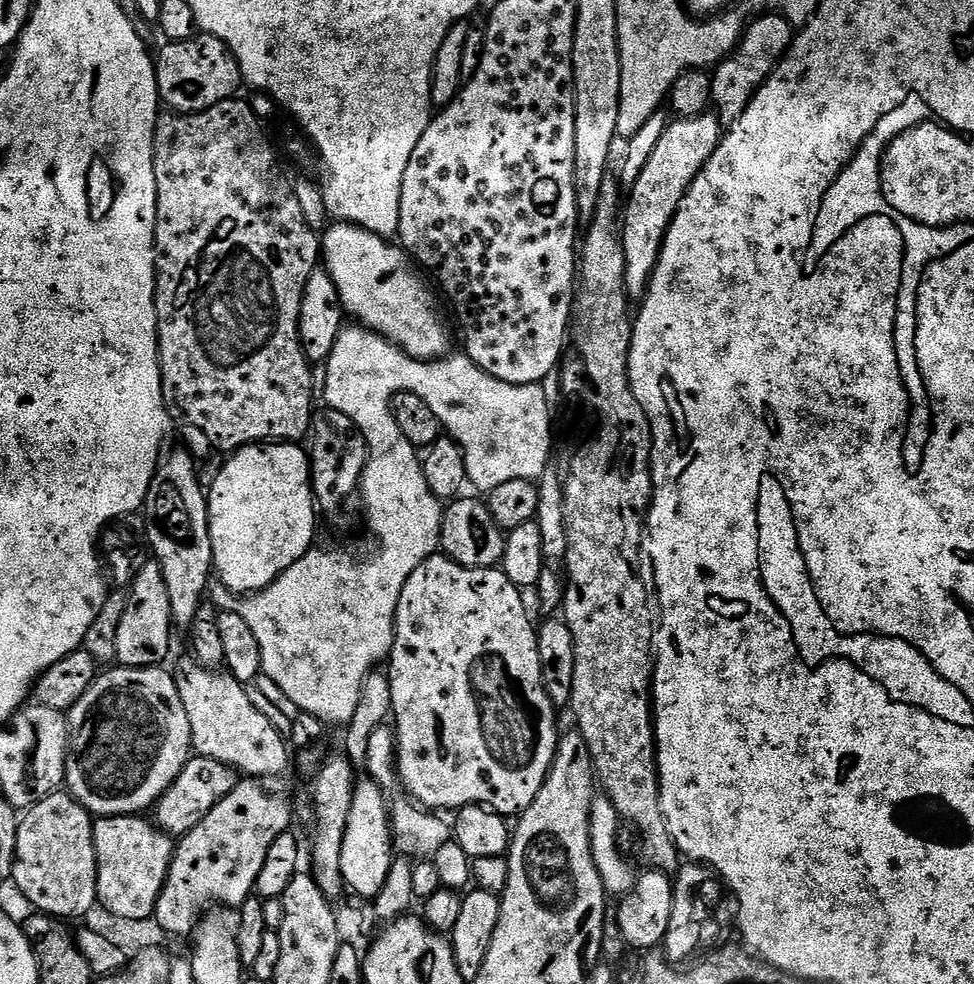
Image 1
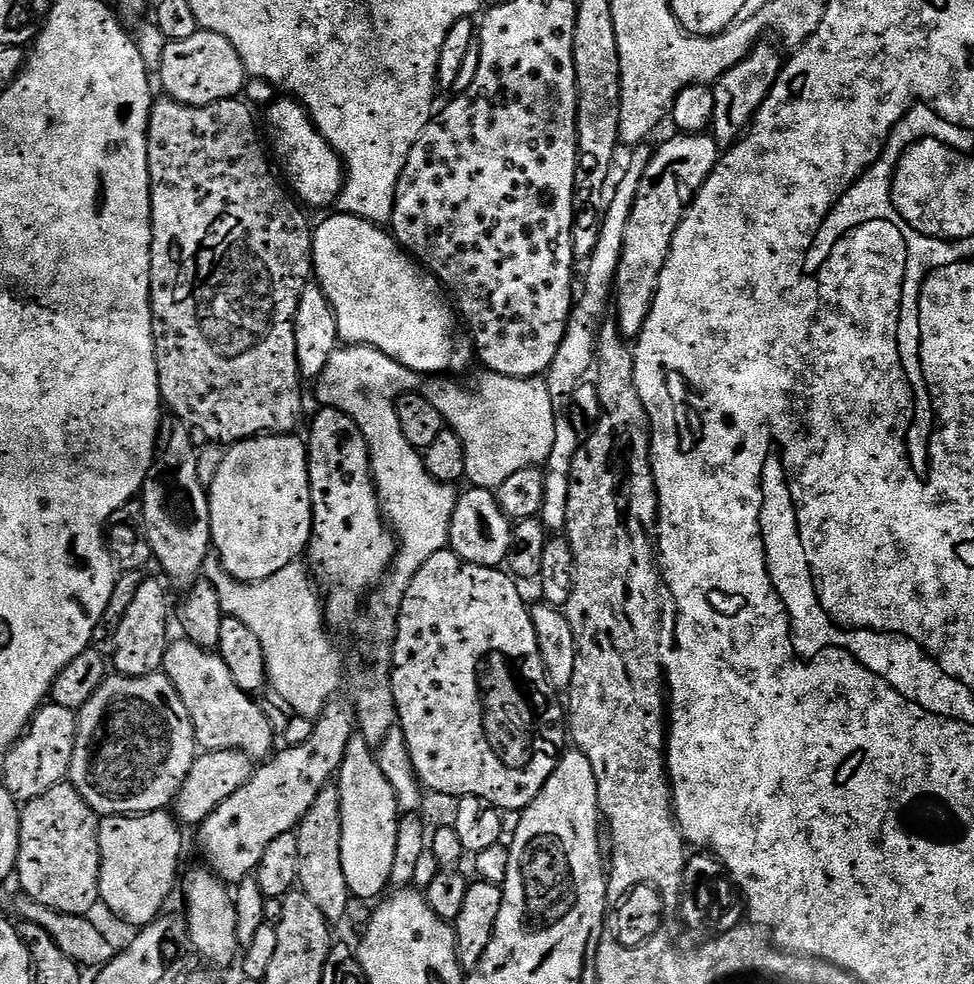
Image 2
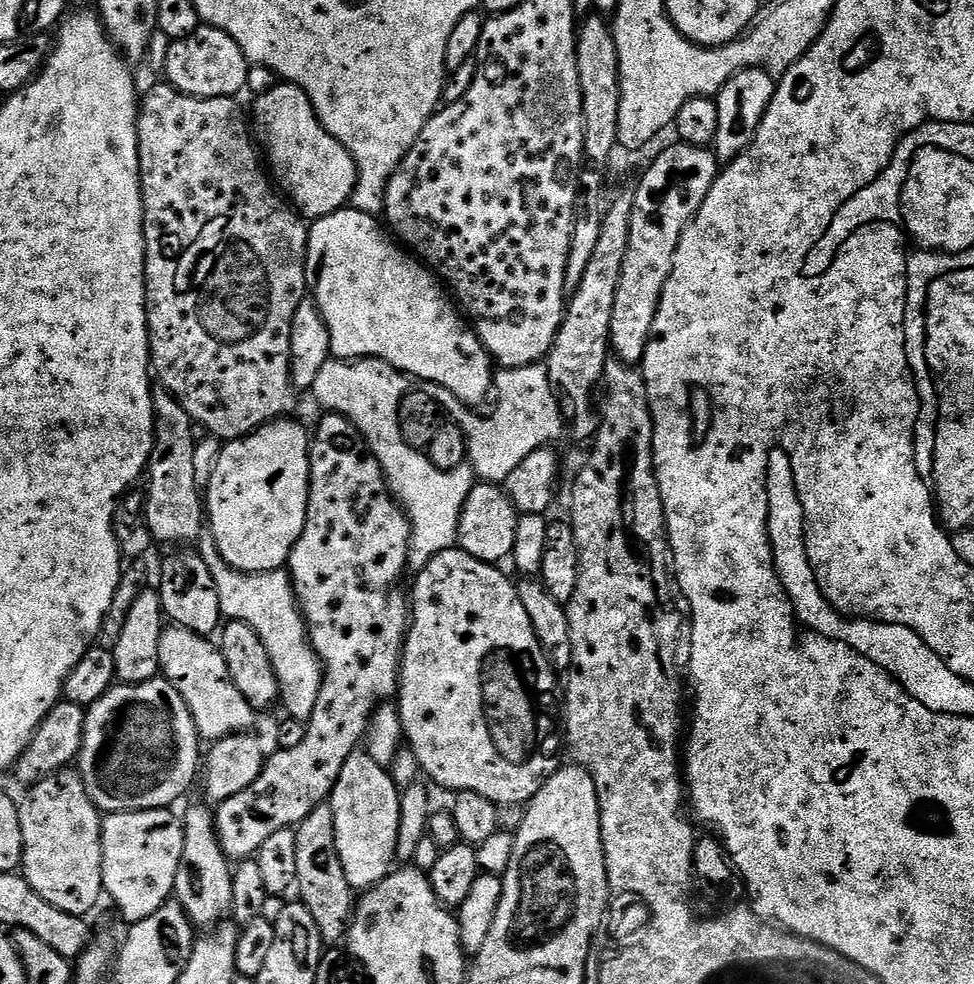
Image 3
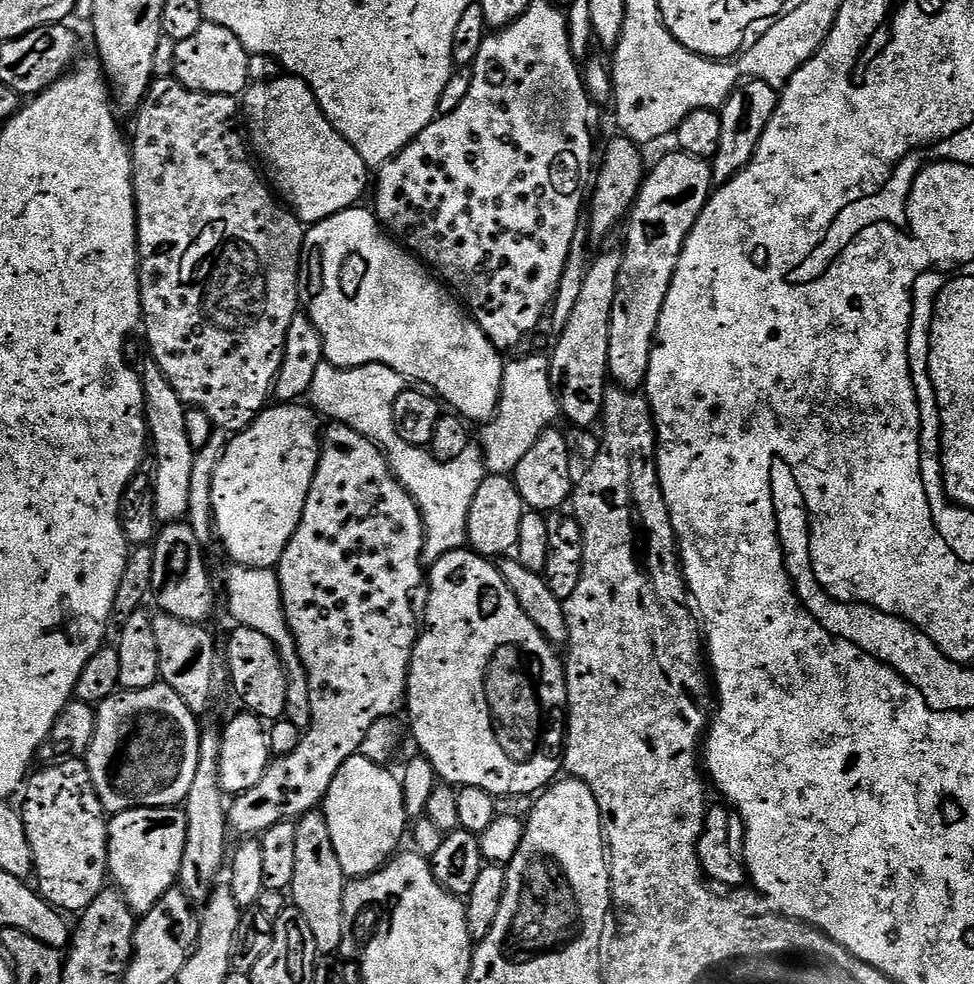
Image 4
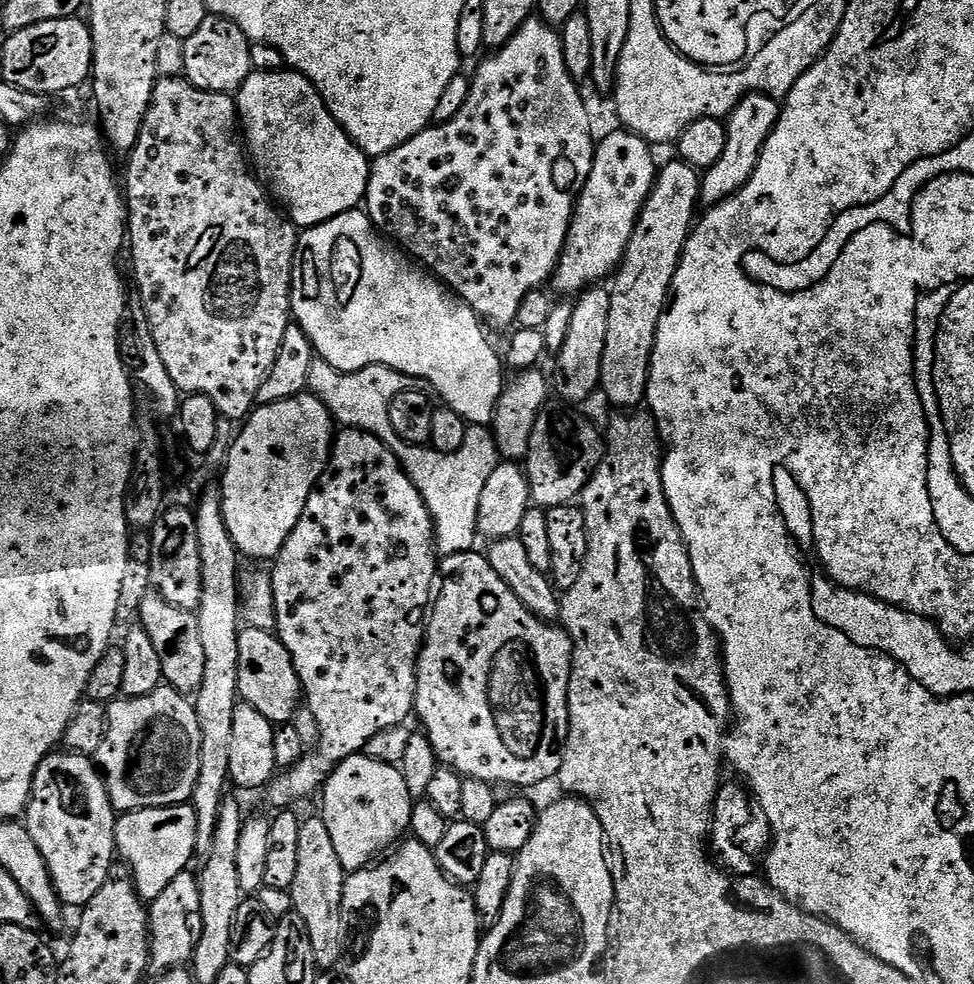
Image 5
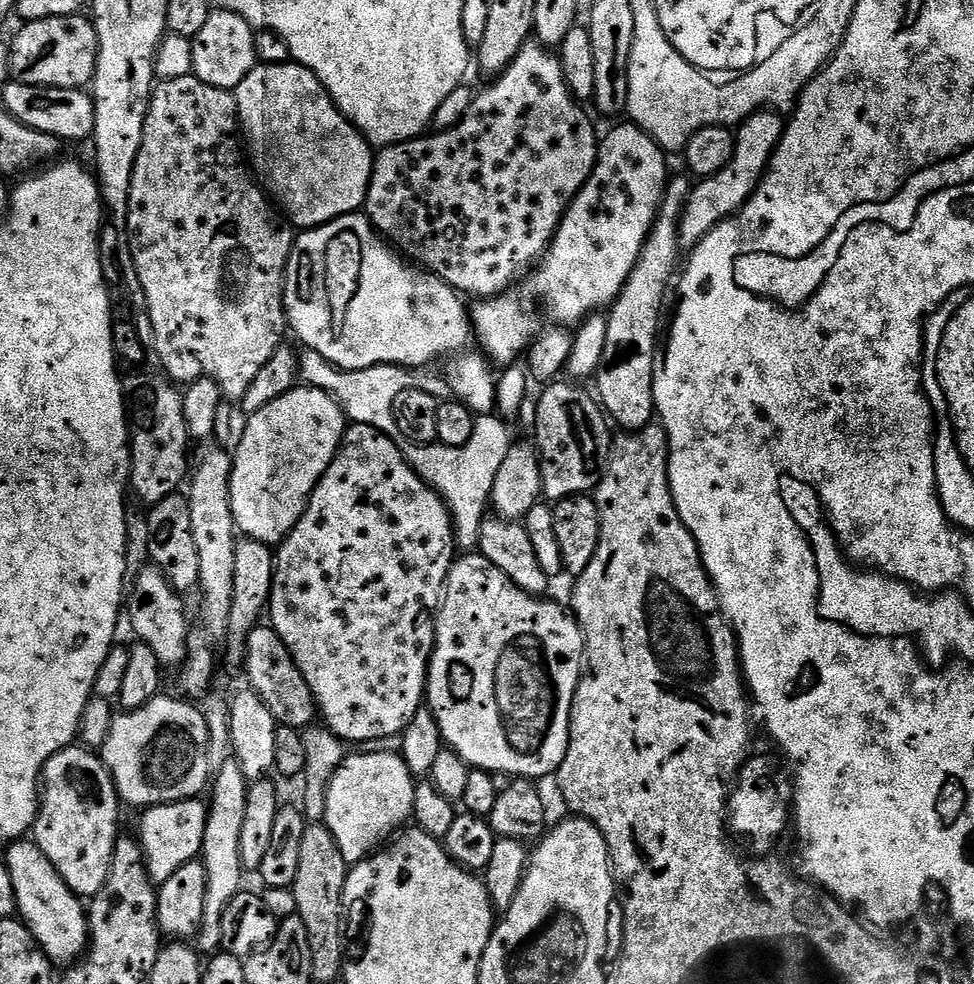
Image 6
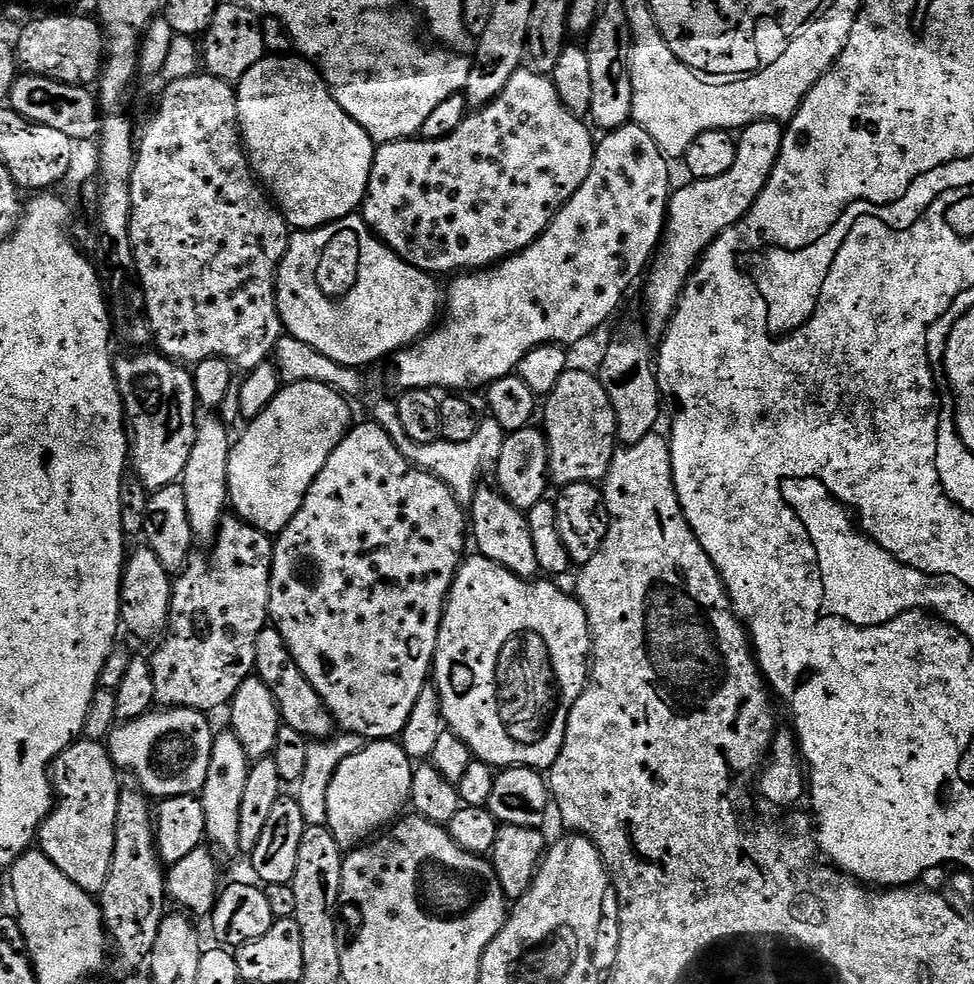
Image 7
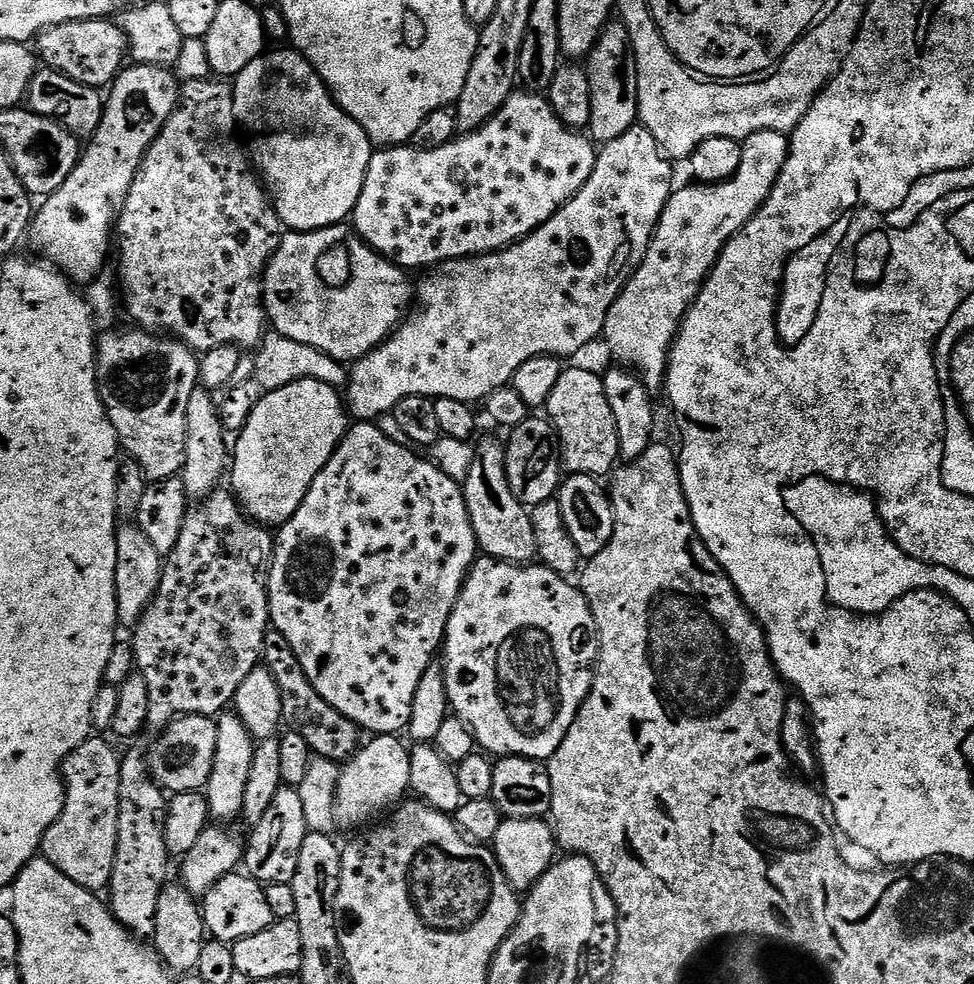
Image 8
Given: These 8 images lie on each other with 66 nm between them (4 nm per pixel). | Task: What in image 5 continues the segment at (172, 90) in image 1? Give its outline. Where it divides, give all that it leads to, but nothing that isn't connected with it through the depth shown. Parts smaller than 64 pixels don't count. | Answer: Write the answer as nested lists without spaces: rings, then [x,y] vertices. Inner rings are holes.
[[[208,15],[206,22],[202,22],[202,27],[191,38],[182,41],[182,48],[184,48],[183,79],[198,86],[198,90],[235,94],[254,71],[250,62],[252,44],[248,35],[225,16]]]

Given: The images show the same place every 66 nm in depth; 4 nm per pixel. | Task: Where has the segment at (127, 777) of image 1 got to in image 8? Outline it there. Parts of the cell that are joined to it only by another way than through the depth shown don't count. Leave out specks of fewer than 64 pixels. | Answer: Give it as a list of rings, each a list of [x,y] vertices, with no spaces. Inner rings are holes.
[[[181,716],[173,720],[147,753],[148,768],[165,793],[199,792],[207,789],[210,770],[214,770],[214,746],[218,742],[216,720],[210,716]]]

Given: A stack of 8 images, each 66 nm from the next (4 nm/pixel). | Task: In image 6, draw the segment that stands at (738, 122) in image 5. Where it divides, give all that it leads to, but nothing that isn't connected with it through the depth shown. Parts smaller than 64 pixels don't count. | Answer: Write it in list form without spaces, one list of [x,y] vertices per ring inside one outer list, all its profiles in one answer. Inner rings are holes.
[[[761,110],[748,117],[739,125],[736,132],[736,153],[730,163],[718,174],[703,177],[700,184],[691,189],[684,204],[684,213],[680,216],[680,243],[685,249],[695,248],[711,230],[716,228],[728,216],[736,213],[755,192],[760,181],[764,179],[768,165],[772,162],[772,153],[776,151],[784,137],[786,120],[779,111]]]

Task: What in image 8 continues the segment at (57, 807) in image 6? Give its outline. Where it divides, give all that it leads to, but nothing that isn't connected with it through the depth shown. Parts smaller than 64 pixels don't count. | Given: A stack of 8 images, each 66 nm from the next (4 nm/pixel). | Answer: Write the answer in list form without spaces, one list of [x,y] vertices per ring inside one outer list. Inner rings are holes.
[[[93,734],[64,759],[62,814],[46,830],[42,845],[43,859],[62,870],[70,882],[78,882],[78,886],[95,893],[107,889],[118,842],[118,778],[122,756],[104,739],[103,735]]]

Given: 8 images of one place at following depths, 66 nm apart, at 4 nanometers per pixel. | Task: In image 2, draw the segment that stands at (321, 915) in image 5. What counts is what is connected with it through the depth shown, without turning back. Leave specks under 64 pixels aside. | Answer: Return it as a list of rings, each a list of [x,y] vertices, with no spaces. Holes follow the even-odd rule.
[[[329,786],[314,798],[314,806],[306,810],[295,829],[298,838],[300,861],[298,862],[299,887],[322,910],[329,922],[340,920],[348,912],[350,893],[342,870],[342,814],[340,813],[339,790]]]

